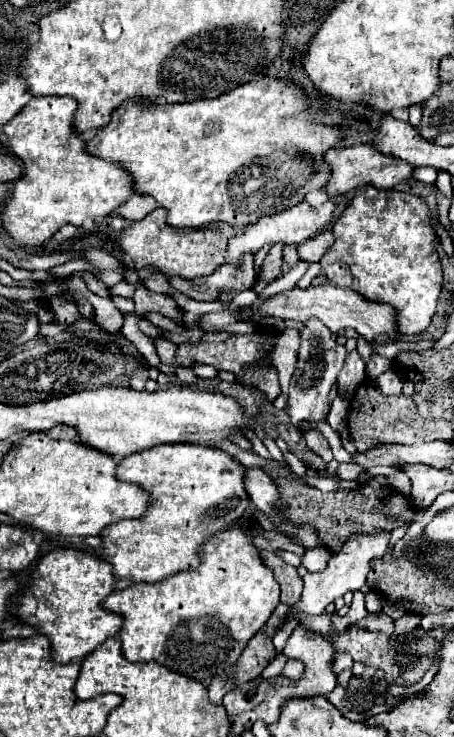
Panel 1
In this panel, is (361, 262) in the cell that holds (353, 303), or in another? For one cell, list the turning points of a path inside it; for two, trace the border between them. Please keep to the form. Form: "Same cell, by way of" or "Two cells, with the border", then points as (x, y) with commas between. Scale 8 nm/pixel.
Two cells, with the border (324, 280), (344, 288), (352, 288), (352, 290), (355, 290), (358, 294), (372, 302), (386, 303), (392, 306), (396, 311), (399, 335)

